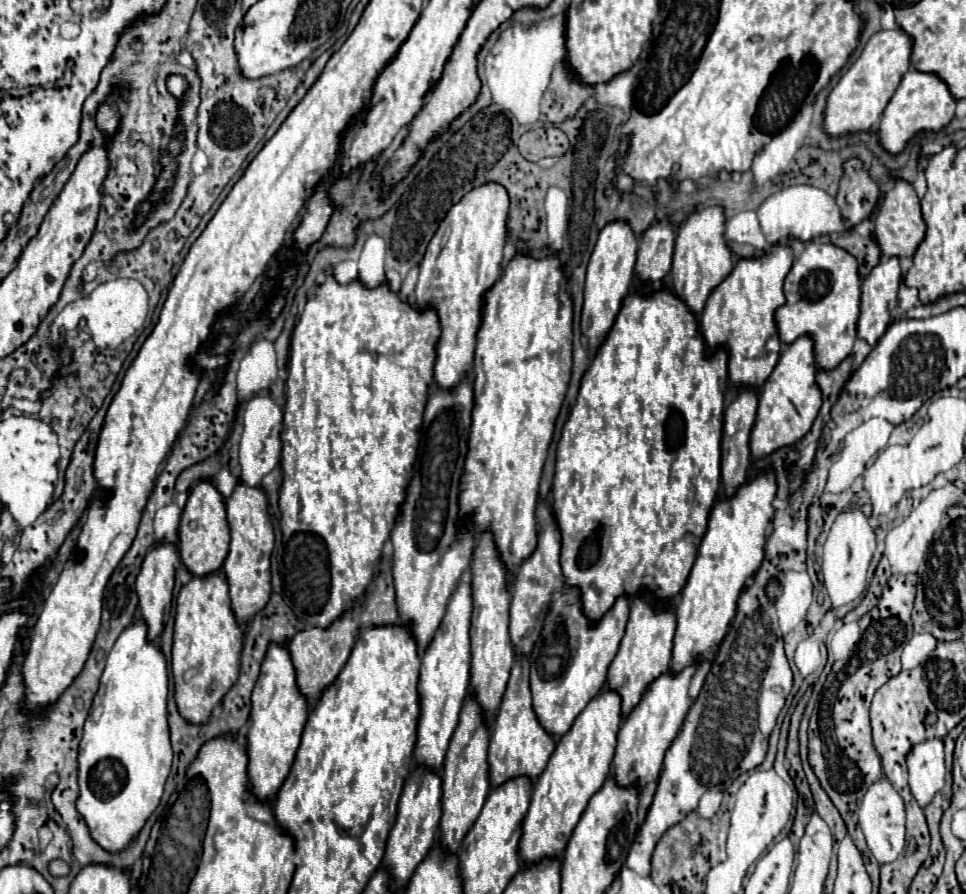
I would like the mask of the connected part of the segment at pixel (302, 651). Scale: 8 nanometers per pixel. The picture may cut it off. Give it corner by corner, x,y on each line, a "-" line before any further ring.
345,613
329,629
301,631
291,639
287,649
295,667
297,687
307,697
309,705
315,703
315,699
319,699
319,691
323,691
323,687
327,687
327,683
331,683
331,679
339,675
339,667
347,663
347,655
351,655
351,647
355,645
355,629
357,629
357,623
353,615

